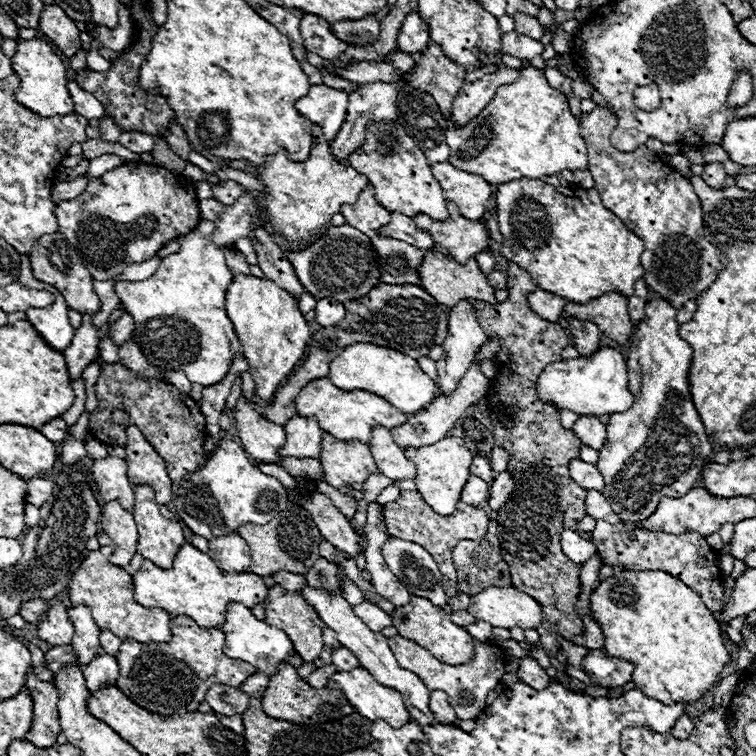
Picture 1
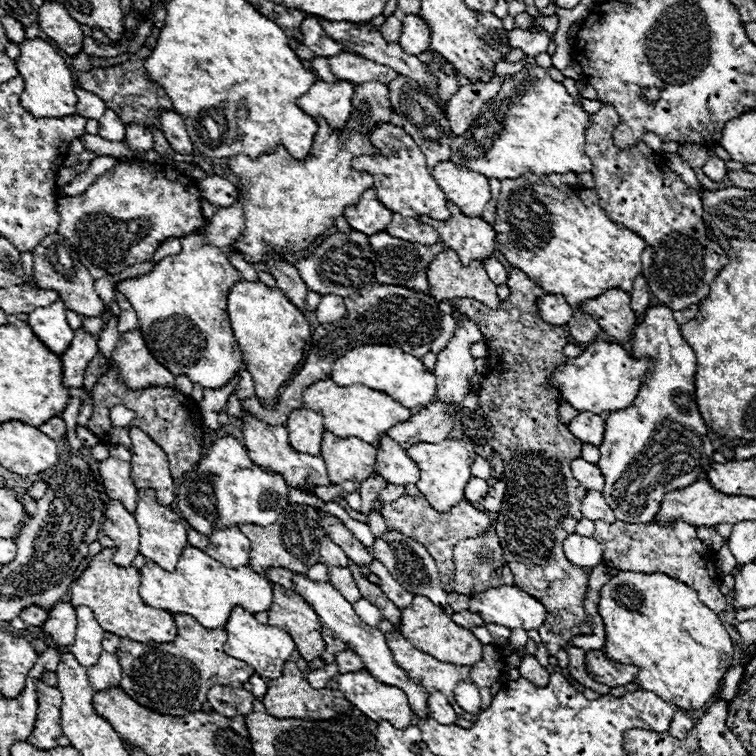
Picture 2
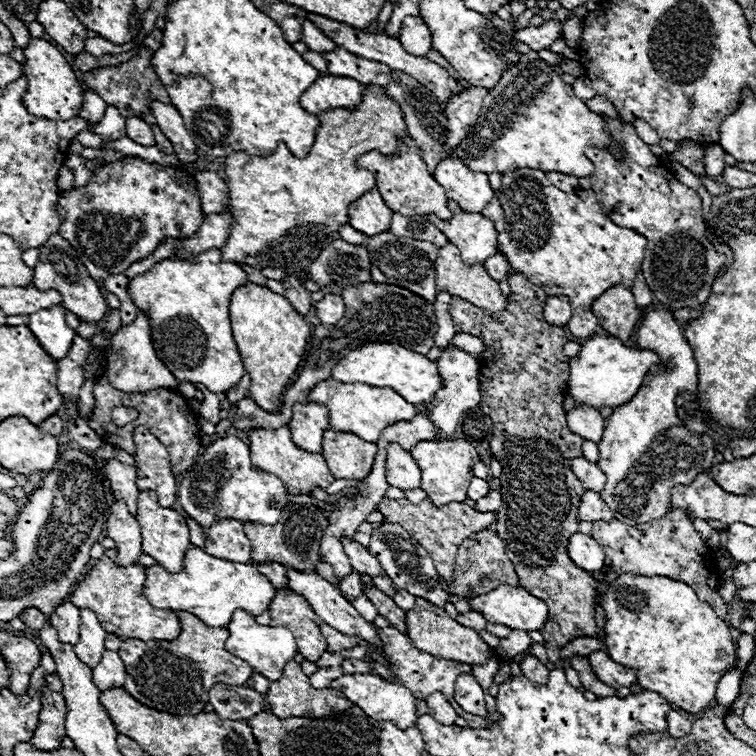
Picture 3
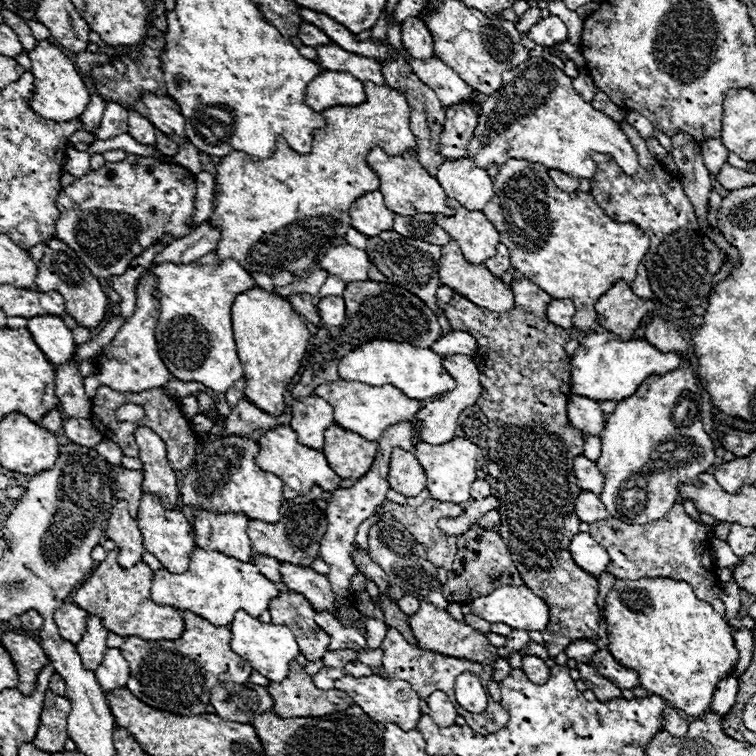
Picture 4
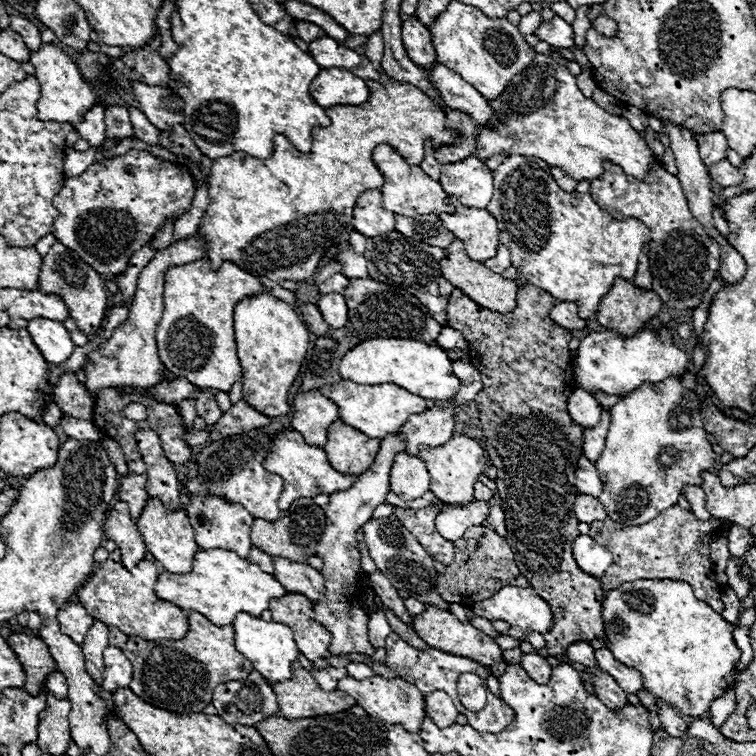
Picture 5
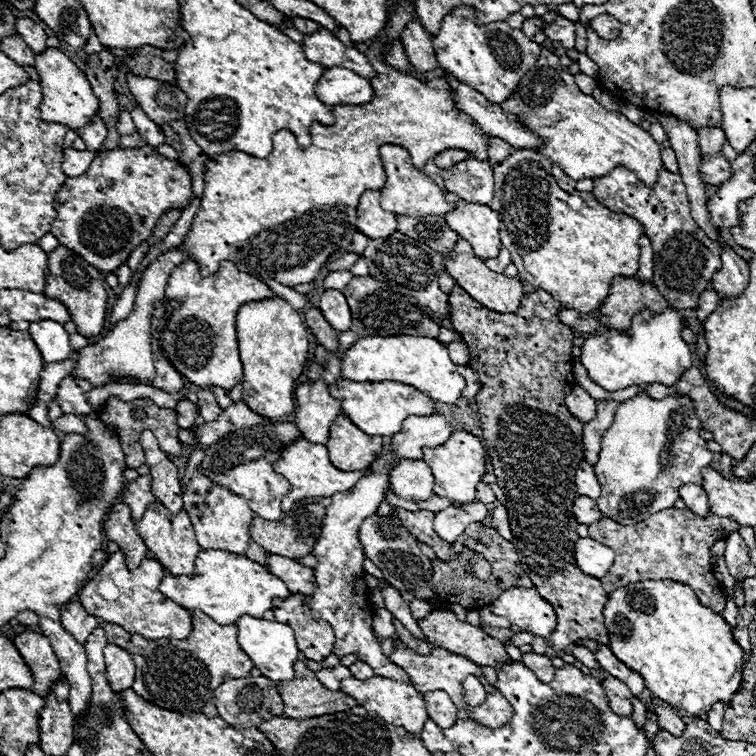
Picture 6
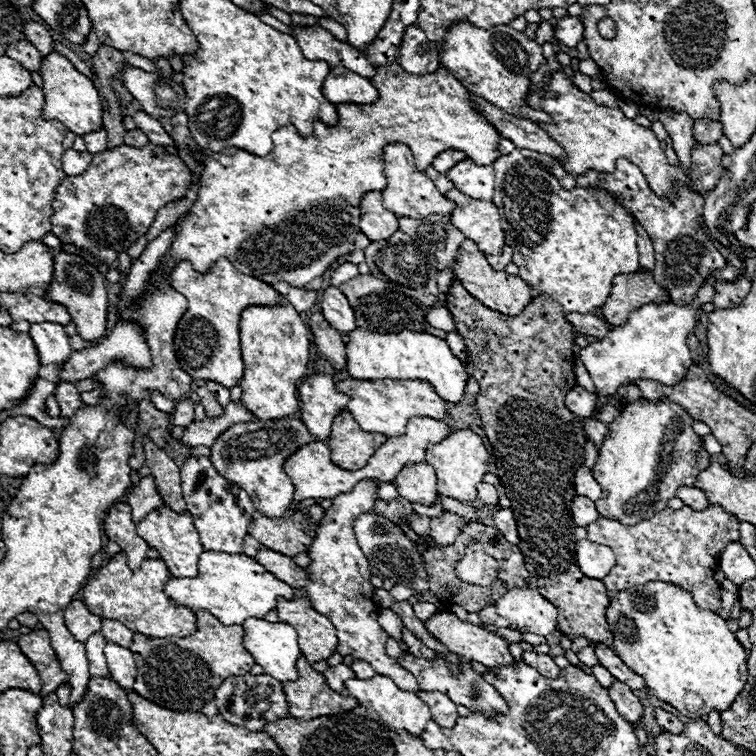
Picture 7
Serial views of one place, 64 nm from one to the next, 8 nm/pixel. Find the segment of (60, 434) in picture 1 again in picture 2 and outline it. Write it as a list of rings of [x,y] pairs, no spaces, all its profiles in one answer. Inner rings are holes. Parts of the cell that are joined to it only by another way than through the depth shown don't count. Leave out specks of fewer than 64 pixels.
[[[52,418],[52,420],[48,420],[48,422],[44,422],[42,426],[40,426],[40,432],[44,432],[48,438],[52,438],[52,440],[62,440],[64,438],[64,434],[66,434],[66,422],[62,420],[62,418]]]

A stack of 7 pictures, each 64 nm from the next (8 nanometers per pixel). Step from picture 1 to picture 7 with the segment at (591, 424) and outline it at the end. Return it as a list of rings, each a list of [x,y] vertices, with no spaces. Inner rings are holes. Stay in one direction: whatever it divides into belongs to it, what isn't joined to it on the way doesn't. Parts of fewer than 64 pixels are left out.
[[[574,386],[568,394],[566,394],[566,408],[576,414],[578,418],[590,418],[594,416],[596,410],[596,394],[590,394],[588,390],[584,390],[582,386]]]

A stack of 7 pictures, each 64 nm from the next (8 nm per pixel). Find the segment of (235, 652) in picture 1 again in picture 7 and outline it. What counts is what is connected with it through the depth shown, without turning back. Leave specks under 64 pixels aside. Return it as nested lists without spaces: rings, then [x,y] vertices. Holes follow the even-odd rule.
[[[248,618],[242,622],[242,630],[244,630],[244,648],[252,654],[254,662],[262,666],[266,674],[270,674],[272,678],[280,682],[298,678],[296,660],[302,656],[302,652],[298,648],[296,630],[292,626],[282,624],[282,622],[266,622],[262,618]]]

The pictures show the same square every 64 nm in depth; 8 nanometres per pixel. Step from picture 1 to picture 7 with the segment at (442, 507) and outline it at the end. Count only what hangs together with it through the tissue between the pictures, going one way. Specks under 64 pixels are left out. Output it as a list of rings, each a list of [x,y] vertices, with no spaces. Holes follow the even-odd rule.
[[[472,430],[452,432],[440,444],[426,448],[426,464],[430,464],[436,470],[436,478],[438,478],[436,492],[440,496],[456,498],[464,504],[476,500],[476,494],[478,494],[476,484],[480,484],[482,476],[488,472],[488,458],[490,458],[490,454],[488,454],[486,446],[482,444],[482,438],[478,434],[474,434]]]

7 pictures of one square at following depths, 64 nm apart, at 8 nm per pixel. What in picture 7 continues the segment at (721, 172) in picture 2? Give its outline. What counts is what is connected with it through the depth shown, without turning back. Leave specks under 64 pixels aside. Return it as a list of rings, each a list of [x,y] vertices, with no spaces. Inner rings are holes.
[[[698,120],[694,122],[694,136],[698,144],[718,144],[718,140],[724,136],[722,126],[716,120]]]

